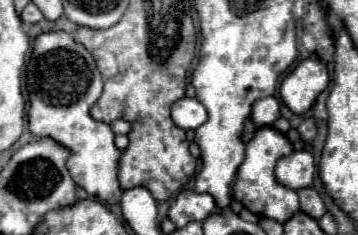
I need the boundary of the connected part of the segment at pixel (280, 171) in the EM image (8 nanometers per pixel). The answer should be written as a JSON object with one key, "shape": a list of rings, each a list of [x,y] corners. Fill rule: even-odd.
{"shape":[[[306,148],[280,158],[276,164],[278,182],[294,190],[310,186],[314,182],[314,174],[316,174],[314,156]]]}

